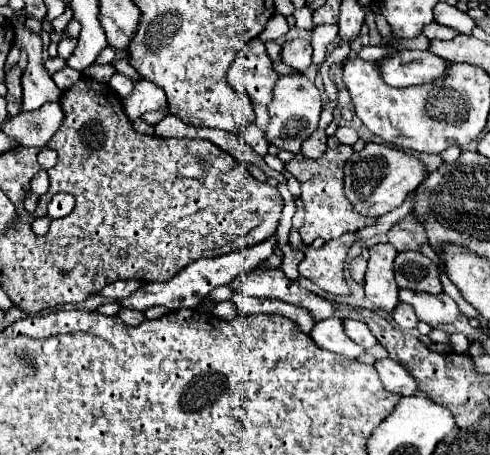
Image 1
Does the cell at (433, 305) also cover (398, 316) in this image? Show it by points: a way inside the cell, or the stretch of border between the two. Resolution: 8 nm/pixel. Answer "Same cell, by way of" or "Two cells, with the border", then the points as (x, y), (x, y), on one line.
Two cells, with the border (400, 302), (406, 302), (408, 305), (411, 305), (412, 309), (415, 309), (417, 318), (420, 321)

